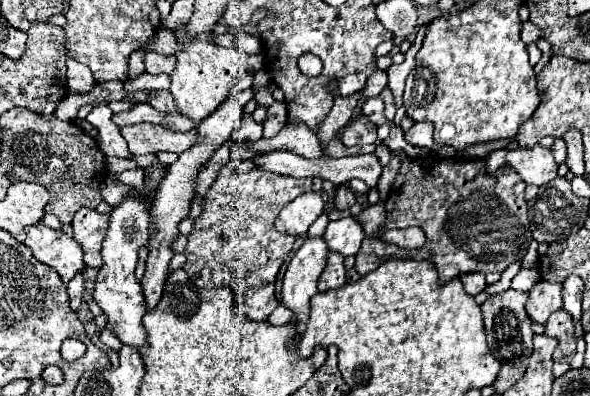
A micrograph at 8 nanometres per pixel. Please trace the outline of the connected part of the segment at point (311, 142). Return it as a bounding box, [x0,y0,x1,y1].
[250,118,324,158]

